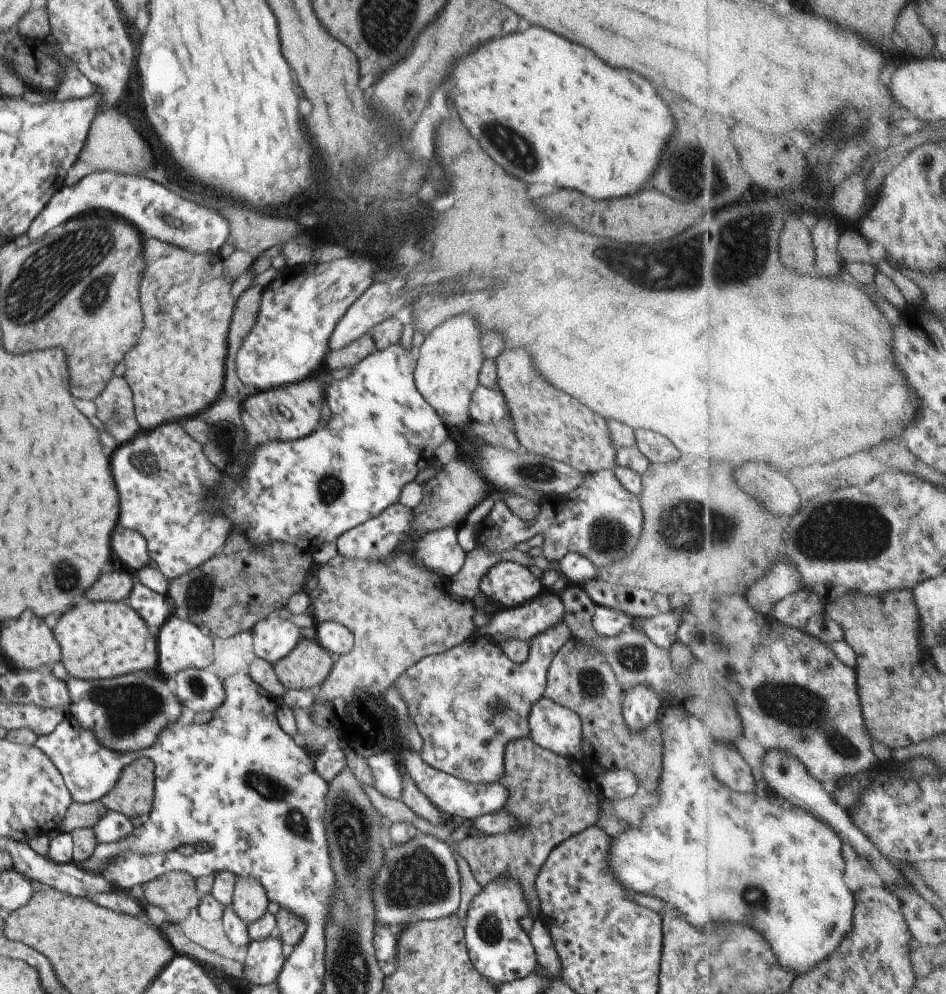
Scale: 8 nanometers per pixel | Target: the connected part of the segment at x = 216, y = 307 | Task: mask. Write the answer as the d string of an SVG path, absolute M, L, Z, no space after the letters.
M148 238L144 242L144 276L140 284L140 304L144 312L144 330L138 344L124 356L126 380L132 388L136 420L141 432L147 432L171 422L196 418L212 406L224 386L228 330L234 312L232 278L224 274L223 257L219 254L194 254L178 246Z

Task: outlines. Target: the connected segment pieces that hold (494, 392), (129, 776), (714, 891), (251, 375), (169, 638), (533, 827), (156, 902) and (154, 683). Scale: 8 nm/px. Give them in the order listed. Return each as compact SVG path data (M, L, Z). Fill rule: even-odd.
M478 385L472 394L469 412L471 419L476 422L496 425L504 421L508 410L506 397L498 388Z
M148 757L130 759L120 774L120 780L106 796L101 798L102 804L112 812L117 812L133 819L136 816L146 817L151 811L155 795L155 764Z
M682 703L663 704L660 708L659 715L660 726L662 726L662 746L664 746L664 762L662 762L662 778L660 778L660 786L656 790L656 794L652 794L642 787L632 796L623 798L622 800L613 800L613 809L618 818L626 821L632 828L624 829L624 832L618 836L610 837L610 870L614 872L616 882L622 882L622 886L628 892L638 892L638 894L648 894L654 896L658 900L668 902L670 908L678 910L690 926L698 928L700 932L706 928L716 928L716 926L724 926L724 924L750 924L754 926L754 912L756 912L756 928L760 932L764 932L764 936L768 936L768 942L772 944L780 964L784 964L784 968L796 968L798 978L800 974L808 974L812 972L816 966L820 966L822 962L830 960L842 946L842 940L852 934L854 930L854 920L856 920L856 894L854 890L846 884L846 858L844 858L844 841L840 838L839 833L822 817L816 816L815 813L808 812L808 809L802 808L800 805L794 805L792 801L786 800L780 796L760 796L758 793L746 793L733 789L731 785L725 783L716 774L714 765L714 754L718 738L716 736L716 726L714 723L705 723L700 718L690 714ZM707 751L711 751L712 760L706 760Z
M338 258L328 262L312 261L287 267L275 273L270 284L263 289L260 310L252 332L244 338L236 357L236 374L243 382L244 388L254 386L259 392L280 388L284 384L294 384L304 378L310 378L324 363L322 358L327 354L330 336L343 318L346 311L370 288L372 284L372 264L368 260Z
M174 614L162 624L156 635L159 669L166 678L174 678L178 672L190 668L208 668L214 660L213 636Z
M531 737L514 740L506 746L504 776L500 778L500 783L508 790L508 802L504 808L518 820L516 832L484 835L484 838L480 840L467 837L461 842L454 842L451 838L451 831L445 827L435 826L417 816L402 800L386 798L373 786L362 786L378 812L388 817L395 826L397 824L410 825L427 835L443 839L452 848L456 848L468 862L474 878L481 887L502 876L516 880L528 902L530 917L535 920L540 917L541 910L534 882L542 864L560 842L596 825L600 818L603 792L593 766L554 754L551 750L538 746Z
M168 872L142 884L143 907L156 906L166 913L168 922L178 924L194 908L198 908L201 897L197 892L195 879L186 872Z
M146 671L130 672L111 679L80 680L64 672L64 682L70 692L71 707L68 708L84 730L94 730L100 746L120 754L140 752L156 744L158 734L176 722L182 714L182 703L168 688L166 679L158 680Z

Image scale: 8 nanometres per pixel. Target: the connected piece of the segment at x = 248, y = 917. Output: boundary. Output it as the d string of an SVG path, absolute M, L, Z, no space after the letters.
M235 876L233 908L236 916L247 927L266 914L268 903L266 890L260 886L260 882L256 878Z

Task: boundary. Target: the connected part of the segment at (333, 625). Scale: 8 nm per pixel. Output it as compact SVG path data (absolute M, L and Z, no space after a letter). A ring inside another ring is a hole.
M322 622L316 624L316 641L335 658L347 654L354 646L353 632L337 622Z

